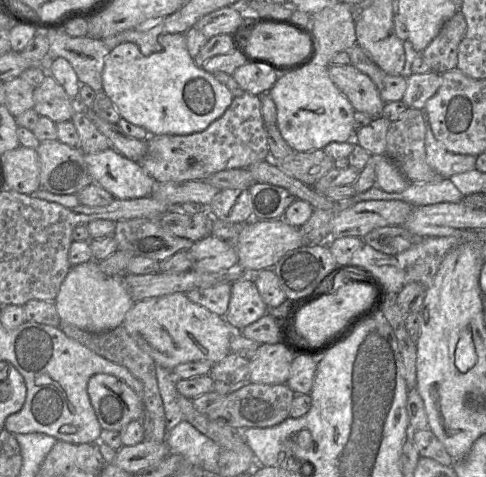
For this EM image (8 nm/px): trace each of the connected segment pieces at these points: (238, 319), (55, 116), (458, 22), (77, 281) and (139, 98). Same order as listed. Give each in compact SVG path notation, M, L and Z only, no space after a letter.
M251 276L238 278L231 285L231 298L224 319L233 331L241 332L243 328L262 318L269 307Z
M50 74L34 90L33 109L55 123L70 121L77 110L77 101L72 99L64 88Z
M460 11L443 24L438 35L421 53L431 71L443 74L457 67L458 47L466 29L467 22Z
M92 259L72 266L54 300L61 322L93 333L107 332L122 325L135 303L127 291L124 276L106 275L98 263Z
M184 33L160 34L157 41L163 51L148 56L143 55L138 46L131 42L121 43L110 50L102 71L102 90L122 118L144 128L149 135L189 135L202 132L224 114L234 96L212 74L195 64L188 52Z

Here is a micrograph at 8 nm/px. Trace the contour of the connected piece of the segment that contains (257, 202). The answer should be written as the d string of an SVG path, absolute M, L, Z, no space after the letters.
M255 182L249 187L254 220L280 219L296 198L285 188Z

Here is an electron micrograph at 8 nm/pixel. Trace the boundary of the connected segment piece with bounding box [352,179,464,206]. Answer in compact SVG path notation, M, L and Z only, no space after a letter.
M440 179L435 182L409 183L402 192L393 193L374 185L352 199L355 203L364 200L400 200L412 206L425 206L442 202L459 203L463 198L463 194L450 179Z

